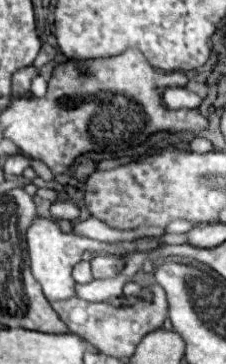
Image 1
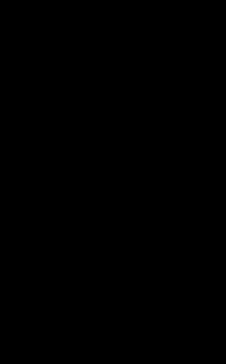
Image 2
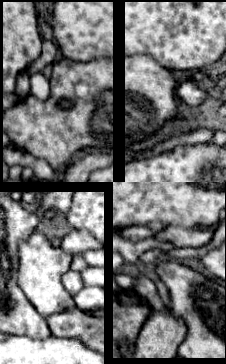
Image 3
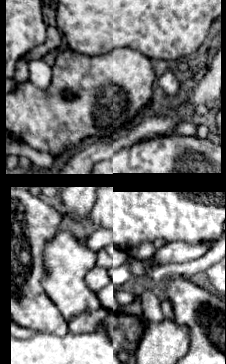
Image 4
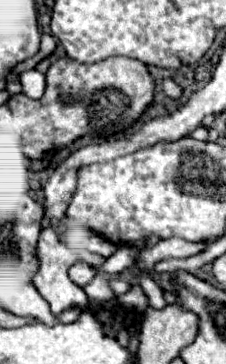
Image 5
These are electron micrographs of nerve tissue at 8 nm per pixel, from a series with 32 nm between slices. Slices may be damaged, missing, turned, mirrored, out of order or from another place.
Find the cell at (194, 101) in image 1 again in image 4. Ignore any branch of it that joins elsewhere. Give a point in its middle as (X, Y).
(168, 82)

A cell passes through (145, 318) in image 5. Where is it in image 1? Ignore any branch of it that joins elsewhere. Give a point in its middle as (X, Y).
(159, 356)

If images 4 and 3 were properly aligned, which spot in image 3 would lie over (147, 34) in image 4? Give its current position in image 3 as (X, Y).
(161, 44)

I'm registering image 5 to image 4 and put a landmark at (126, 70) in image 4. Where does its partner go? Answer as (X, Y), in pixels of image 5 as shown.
(129, 78)

